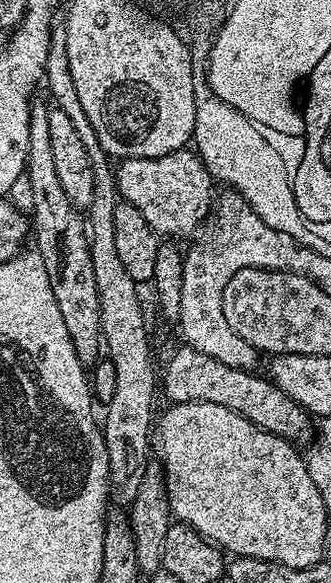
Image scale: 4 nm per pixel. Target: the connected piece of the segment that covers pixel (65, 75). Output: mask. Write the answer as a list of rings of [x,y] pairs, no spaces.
[[[57,18],[51,23],[49,53],[46,56],[44,70],[45,84],[50,94],[57,99],[58,109],[69,116],[76,126],[89,152],[89,164],[93,164],[93,200],[85,208],[85,221],[91,239],[91,259],[93,276],[97,279],[97,296],[101,312],[103,346],[105,354],[117,368],[117,389],[113,400],[105,404],[107,415],[102,415],[101,429],[107,445],[109,460],[110,489],[120,498],[120,503],[129,504],[141,488],[141,480],[147,471],[147,463],[153,454],[153,423],[157,418],[155,410],[155,390],[157,394],[157,366],[151,363],[151,342],[147,339],[147,318],[143,315],[143,306],[139,303],[137,283],[125,272],[121,265],[121,256],[117,256],[117,236],[113,233],[113,212],[119,207],[119,189],[115,183],[115,171],[112,159],[101,148],[88,117],[85,116],[74,87],[72,73],[69,70],[68,48],[66,47],[66,21]]]

